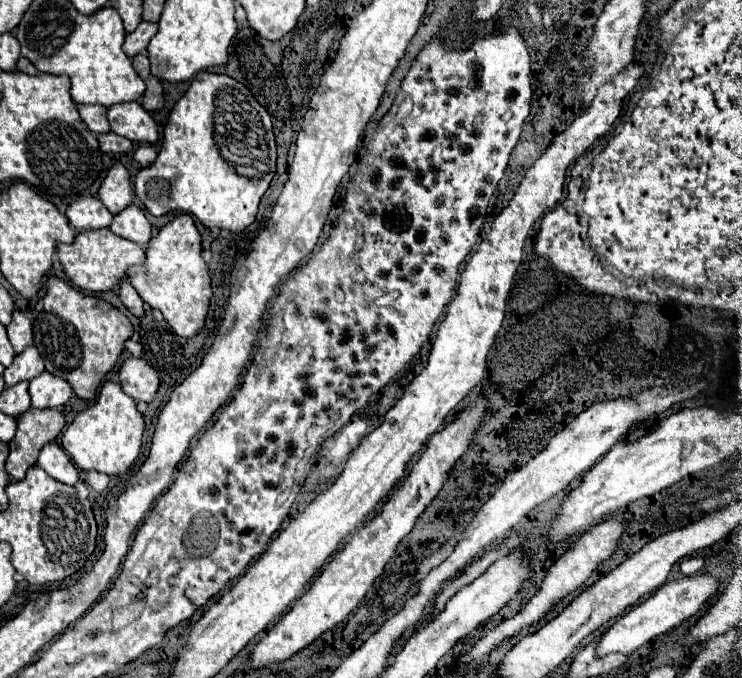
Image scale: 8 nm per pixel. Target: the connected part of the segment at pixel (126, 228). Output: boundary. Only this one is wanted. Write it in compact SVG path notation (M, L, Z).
M129 204L119 214L115 214L109 228L117 236L127 238L127 240L133 240L133 242L137 242L141 246L147 246L147 242L153 236L151 222L143 214L143 210L139 206L135 206L135 204Z

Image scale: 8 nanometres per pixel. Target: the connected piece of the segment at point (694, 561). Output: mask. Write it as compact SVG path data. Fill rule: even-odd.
M695 556L695 558L685 558L685 560L681 562L681 572L683 572L685 576L691 576L691 574L699 572L701 568L703 568L703 558L699 558L699 556Z

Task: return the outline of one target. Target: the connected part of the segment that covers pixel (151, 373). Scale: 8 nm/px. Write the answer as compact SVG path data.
M127 358L119 366L119 384L121 388L133 398L133 400L145 400L151 402L157 388L159 388L159 376L157 370L147 364L143 358Z

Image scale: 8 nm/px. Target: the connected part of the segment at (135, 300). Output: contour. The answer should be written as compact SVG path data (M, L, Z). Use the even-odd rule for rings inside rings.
M123 280L121 284L119 284L119 298L121 298L121 302L125 304L125 308L131 312L131 314L135 314L135 316L143 316L143 300L141 300L141 296L135 292L135 288L129 284L129 280Z

